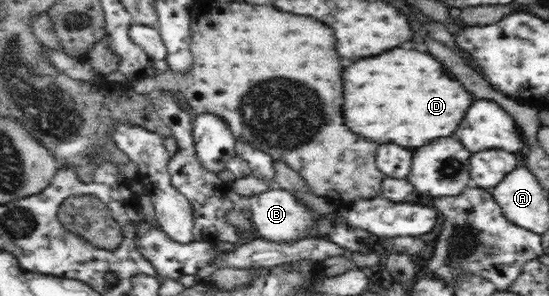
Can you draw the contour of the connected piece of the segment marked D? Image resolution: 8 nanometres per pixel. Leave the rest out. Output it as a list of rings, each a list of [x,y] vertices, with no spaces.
[[[393,48],[393,50],[381,52],[379,56],[357,60],[351,66],[343,68],[341,80],[343,80],[341,116],[345,120],[345,126],[355,136],[367,138],[375,144],[397,144],[407,150],[425,146],[435,138],[451,136],[471,102],[471,96],[461,88],[457,80],[443,76],[439,64],[435,64],[427,54],[417,54],[413,50]]]

